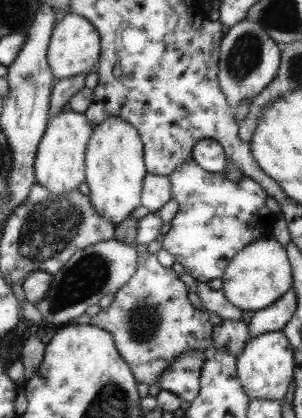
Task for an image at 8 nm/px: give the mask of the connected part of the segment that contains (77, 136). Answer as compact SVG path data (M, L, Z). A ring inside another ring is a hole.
M69 108L50 119L36 153L36 183L59 195L75 191L81 183L85 183L85 151L88 151L87 143L94 131L95 127L89 123L86 113L76 113Z

